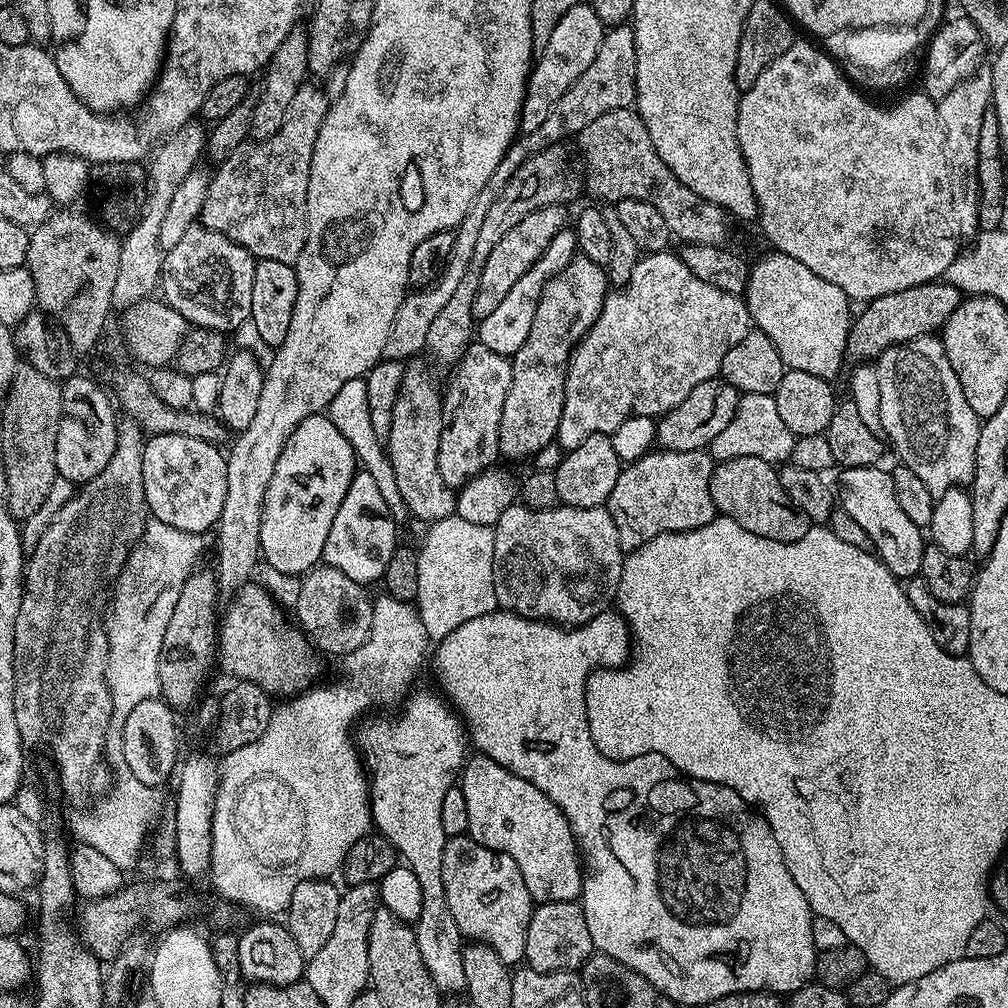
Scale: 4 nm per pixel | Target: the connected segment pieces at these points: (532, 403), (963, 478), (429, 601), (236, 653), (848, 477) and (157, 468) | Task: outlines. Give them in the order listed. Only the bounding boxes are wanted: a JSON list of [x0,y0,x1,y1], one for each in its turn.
[[498,254,609,461],[875,334,982,498],[414,514,497,641],[218,582,316,698],[838,466,926,578],[142,434,227,533]]

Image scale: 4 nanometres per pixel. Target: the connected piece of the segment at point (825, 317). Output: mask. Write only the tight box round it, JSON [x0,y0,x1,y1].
[743,250,854,382]

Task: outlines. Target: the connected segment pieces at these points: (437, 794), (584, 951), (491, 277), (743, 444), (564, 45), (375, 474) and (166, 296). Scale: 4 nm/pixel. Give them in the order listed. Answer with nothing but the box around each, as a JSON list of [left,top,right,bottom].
[[358,688,470,993],[524,900,594,972],[474,204,570,321],[710,392,796,466],[520,2,606,133],[326,378,409,522],[158,226,256,334]]

